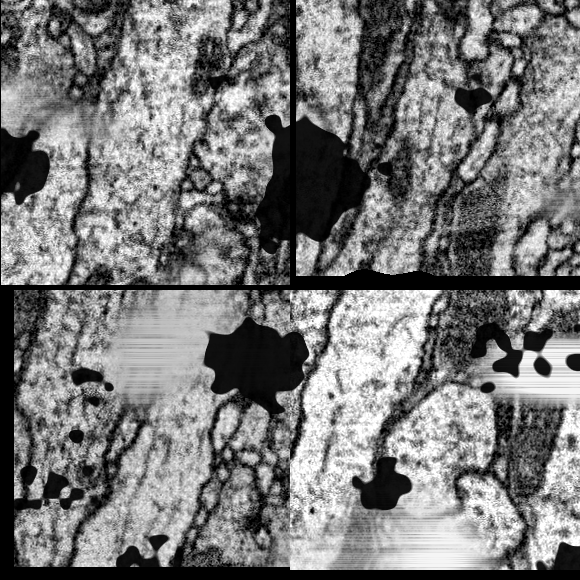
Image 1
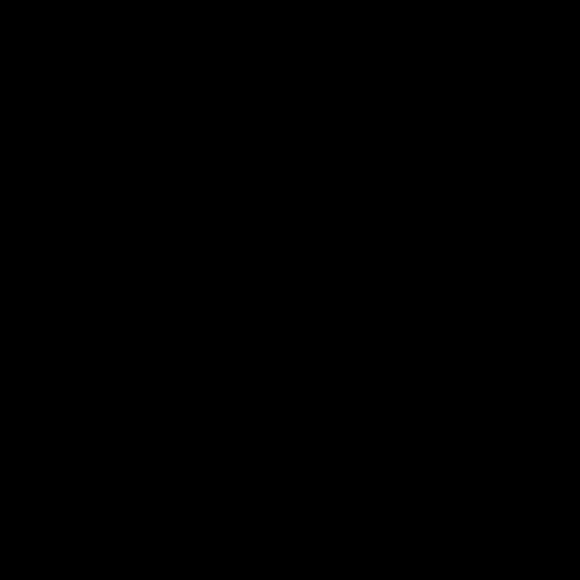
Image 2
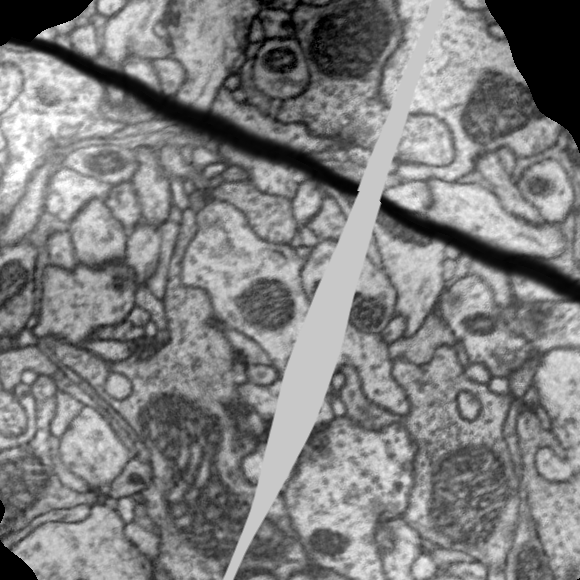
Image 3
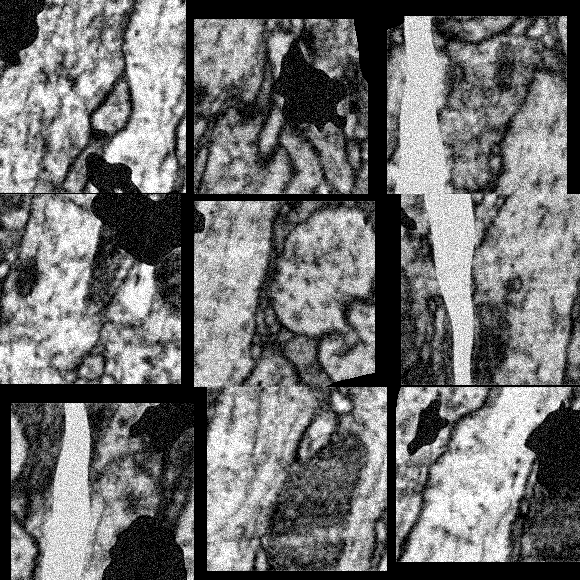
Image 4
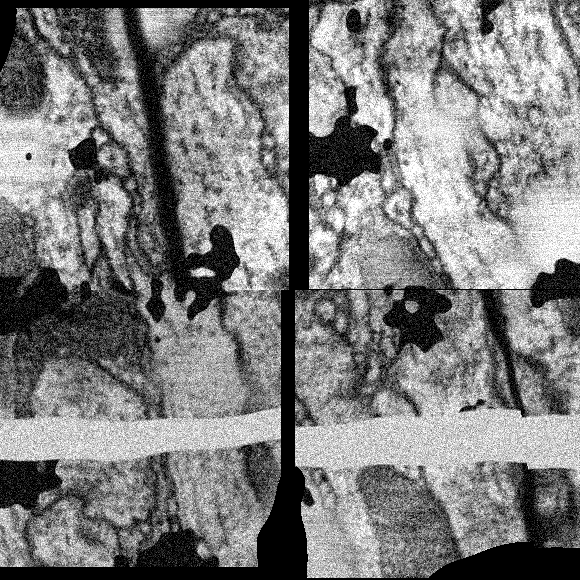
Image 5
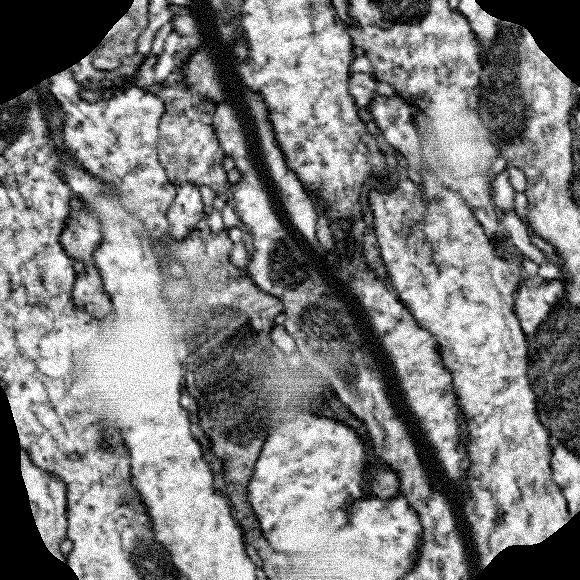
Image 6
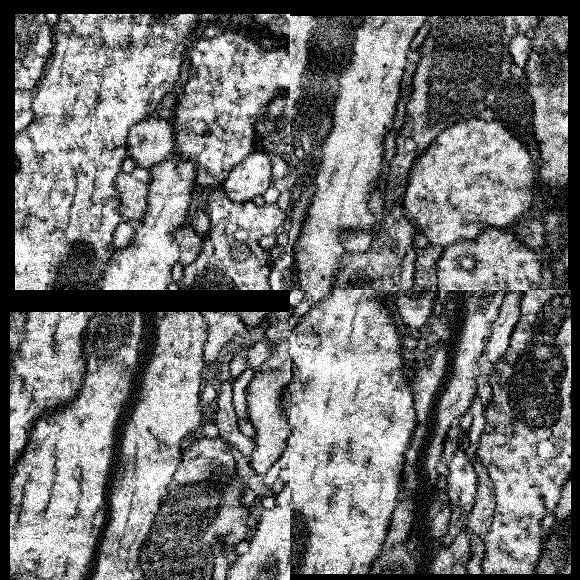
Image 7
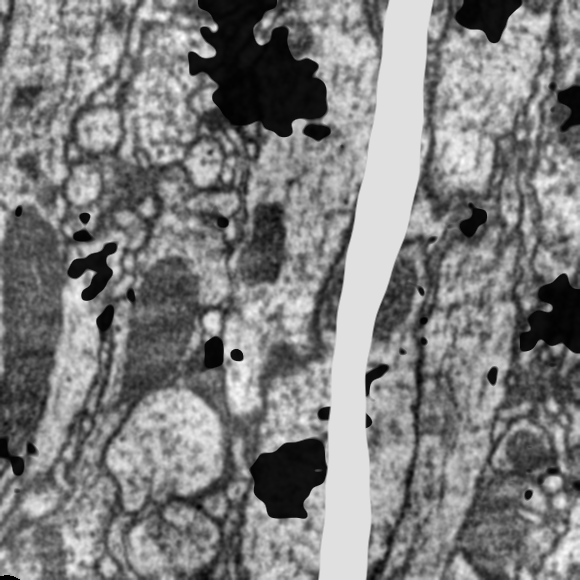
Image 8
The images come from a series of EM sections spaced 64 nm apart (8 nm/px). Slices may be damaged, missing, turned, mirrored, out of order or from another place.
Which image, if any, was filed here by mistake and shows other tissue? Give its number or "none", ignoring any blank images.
3

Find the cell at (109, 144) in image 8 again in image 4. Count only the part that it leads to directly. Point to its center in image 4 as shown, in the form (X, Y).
(108, 120)

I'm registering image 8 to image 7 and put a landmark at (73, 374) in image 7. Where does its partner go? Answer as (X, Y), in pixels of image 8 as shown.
(313, 346)

